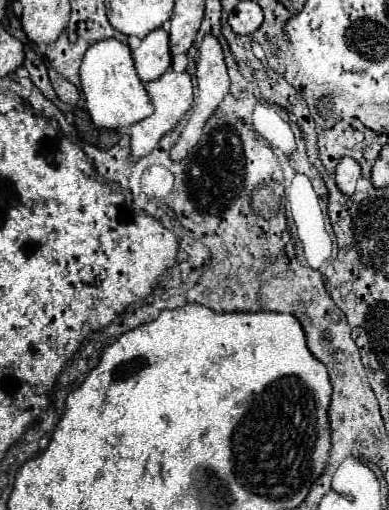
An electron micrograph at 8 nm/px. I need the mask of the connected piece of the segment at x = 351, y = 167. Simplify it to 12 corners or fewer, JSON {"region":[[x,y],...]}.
{"region":[[352,158],[336,166],[336,186],[352,196],[360,166]]}

